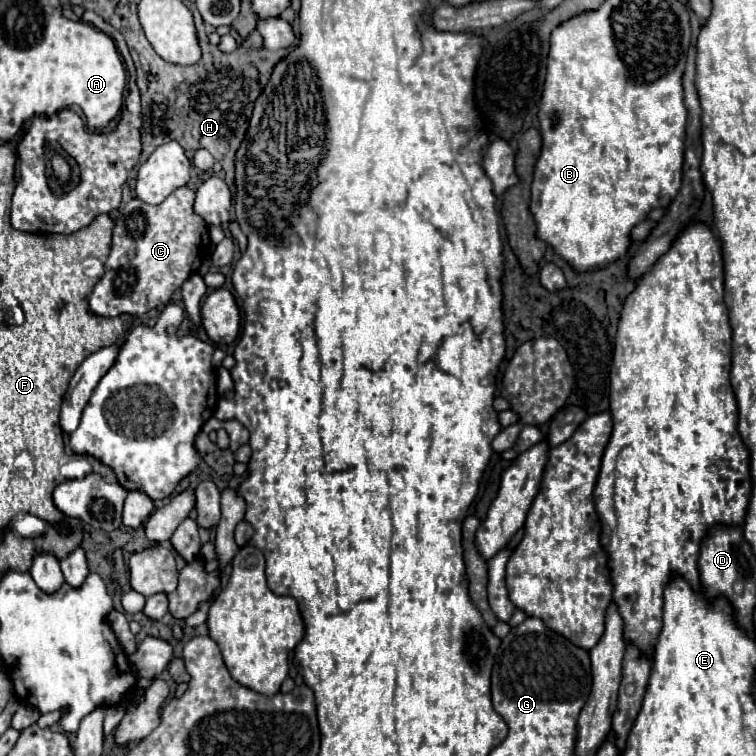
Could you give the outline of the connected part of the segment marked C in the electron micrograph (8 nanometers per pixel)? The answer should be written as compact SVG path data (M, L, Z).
M187 186L171 192L161 204L151 206L139 198L127 202L115 220L111 254L105 274L93 288L89 306L99 316L145 314L165 306L173 292L195 274L211 252L209 230L201 216L193 212L195 192Z

